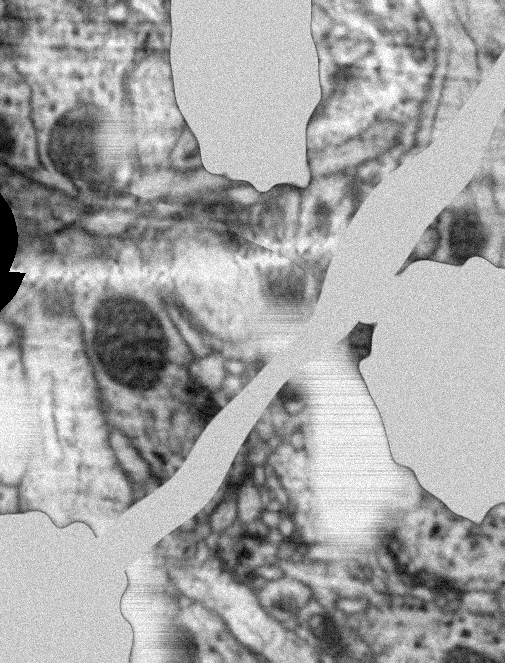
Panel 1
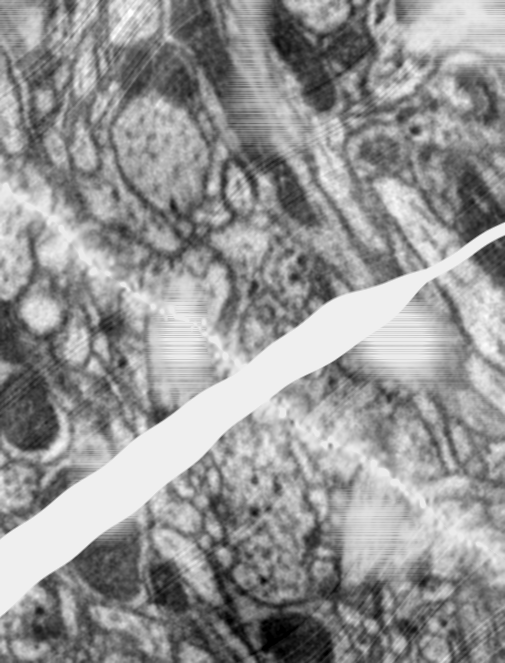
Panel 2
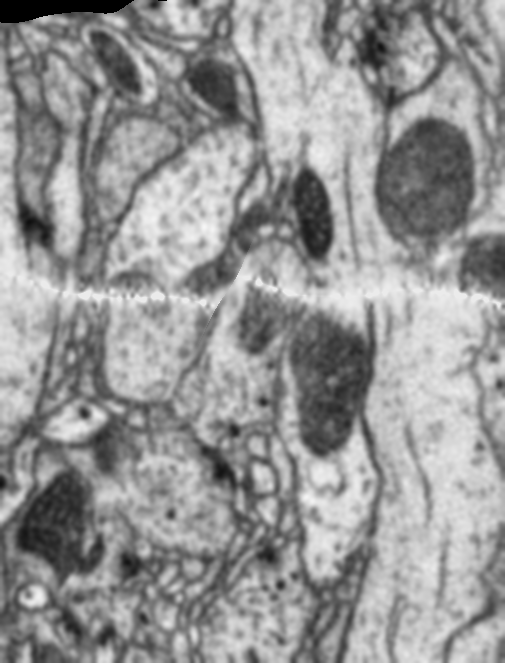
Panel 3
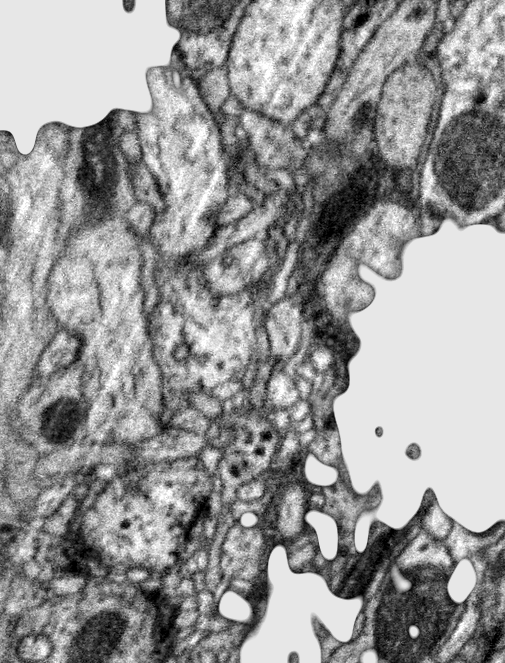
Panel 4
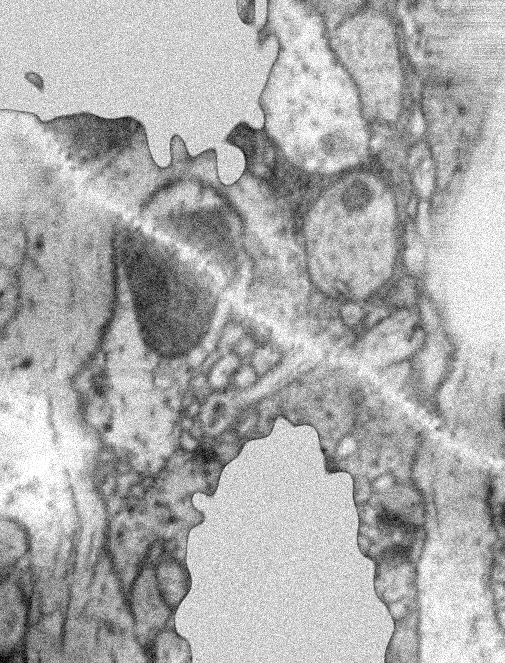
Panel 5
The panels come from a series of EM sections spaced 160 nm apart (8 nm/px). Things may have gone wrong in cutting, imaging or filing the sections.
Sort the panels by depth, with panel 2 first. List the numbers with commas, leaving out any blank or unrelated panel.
2, 4, 1, 5, 3

